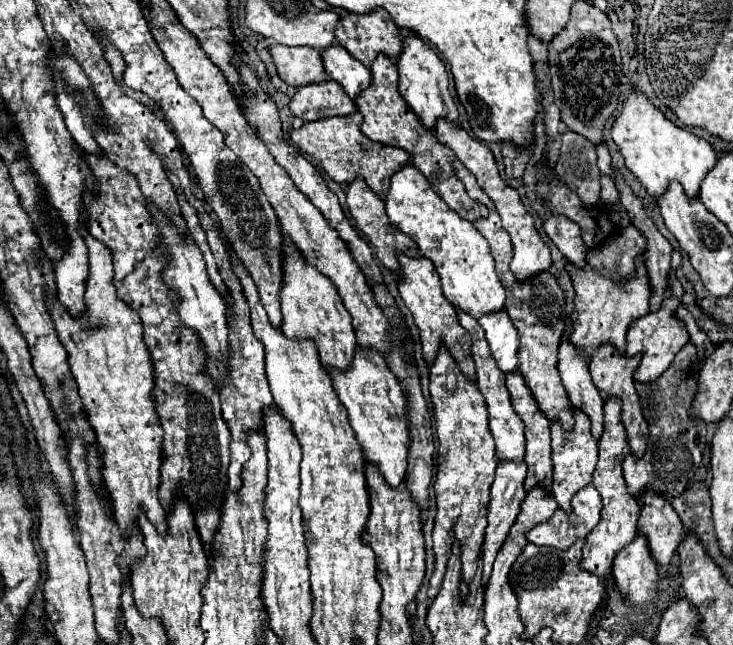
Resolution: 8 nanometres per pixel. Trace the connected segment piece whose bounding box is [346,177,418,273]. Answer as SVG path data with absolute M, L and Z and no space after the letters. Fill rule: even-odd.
M356 177L356 179L348 185L348 189L346 189L346 203L348 203L348 211L350 211L350 215L352 215L354 223L356 223L356 229L358 229L358 231L368 239L368 243L376 249L376 257L382 261L382 265L384 265L386 269L390 269L390 271L394 271L394 273L400 271L396 253L418 255L416 243L414 243L408 235L400 233L396 227L390 225L390 221L388 221L388 217L386 217L386 213L384 213L384 201L368 189L364 177Z

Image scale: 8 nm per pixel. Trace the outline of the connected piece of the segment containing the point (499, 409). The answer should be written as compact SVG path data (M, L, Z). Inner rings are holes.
M476 355L476 385L486 399L488 417L490 417L490 431L492 431L492 437L496 441L496 455L504 457L504 459L518 461L520 457L524 457L524 421L512 409L510 393L504 385L504 373L498 369L492 355L488 355L488 357Z

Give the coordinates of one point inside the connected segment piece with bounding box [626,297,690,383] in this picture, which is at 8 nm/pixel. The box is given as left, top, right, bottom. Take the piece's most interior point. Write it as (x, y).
(661, 334)

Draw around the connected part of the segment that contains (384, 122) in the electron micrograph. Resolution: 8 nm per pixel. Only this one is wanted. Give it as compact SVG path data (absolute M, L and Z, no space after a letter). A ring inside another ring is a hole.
M380 53L376 57L376 61L372 63L370 73L372 73L370 87L364 89L354 99L358 111L364 115L364 121L360 125L362 133L370 141L378 141L378 143L384 143L384 145L394 145L394 147L406 149L410 153L412 163L416 163L416 167L424 173L424 177L432 185L432 189L446 201L446 205L450 209L454 209L460 217L464 217L468 221L476 221L478 219L478 203L468 197L468 193L464 189L464 183L460 179L456 179L454 169L450 165L450 159L454 157L454 153L448 149L448 145L442 145L430 129L426 129L422 125L422 121L416 117L416 113L400 97L396 63L388 55Z

